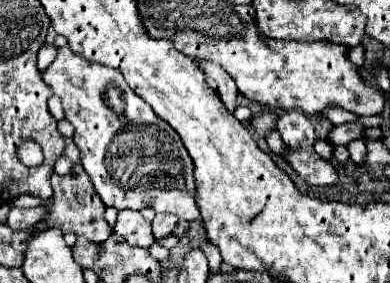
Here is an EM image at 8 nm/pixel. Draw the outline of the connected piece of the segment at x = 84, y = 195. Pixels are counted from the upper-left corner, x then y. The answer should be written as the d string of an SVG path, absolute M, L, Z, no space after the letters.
M81 163L73 165L73 171L59 177L57 173L51 173L51 185L53 188L53 205L51 205L51 215L47 215L47 219L43 219L43 223L39 223L39 229L43 227L59 227L63 233L73 231L77 237L87 237L89 241L101 243L103 239L107 239L111 235L111 227L103 217L105 205L99 199L99 195L93 189L91 179L87 177L87 173L83 171Z

